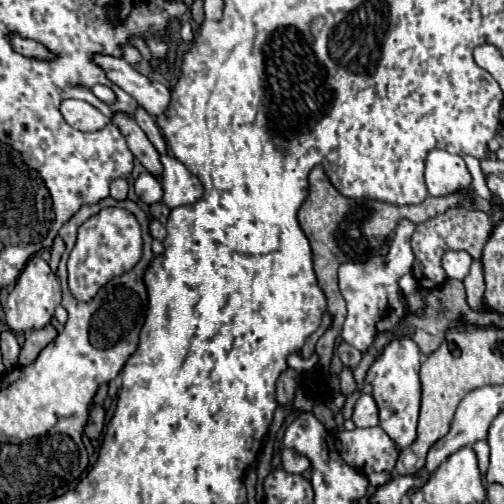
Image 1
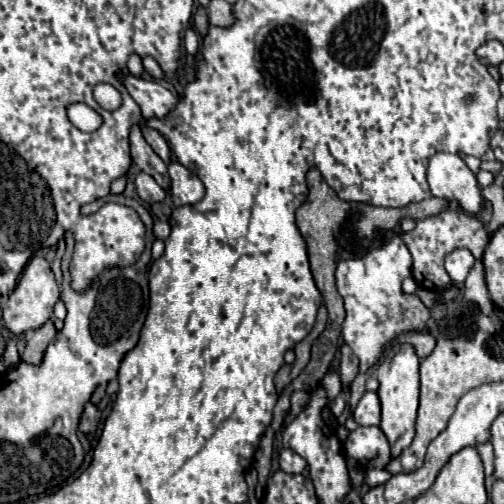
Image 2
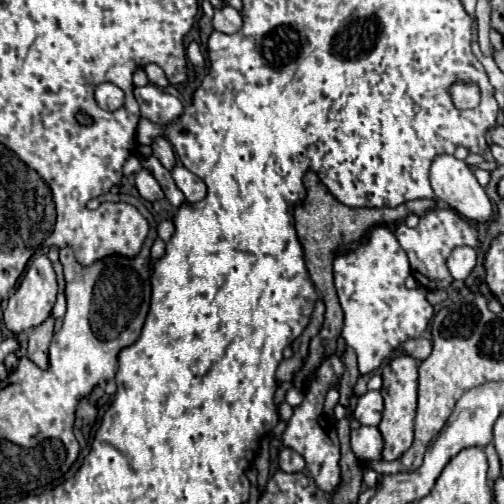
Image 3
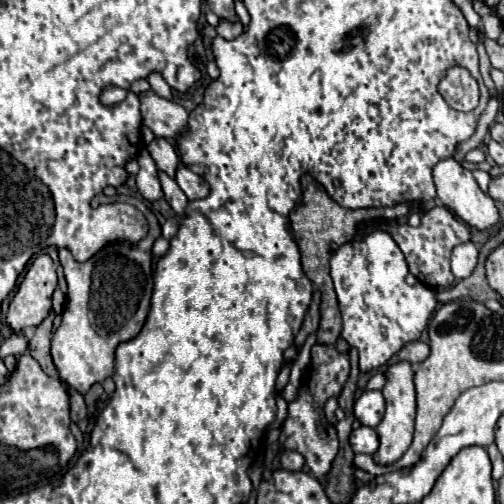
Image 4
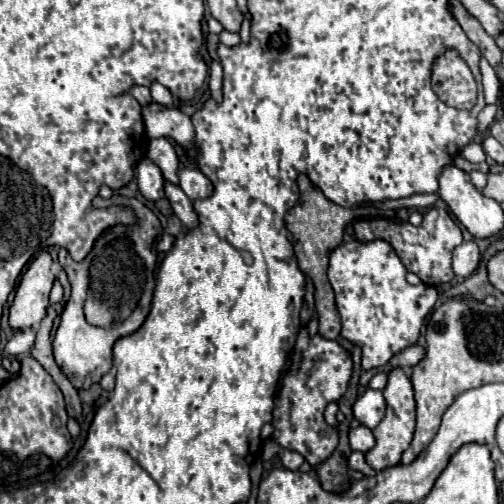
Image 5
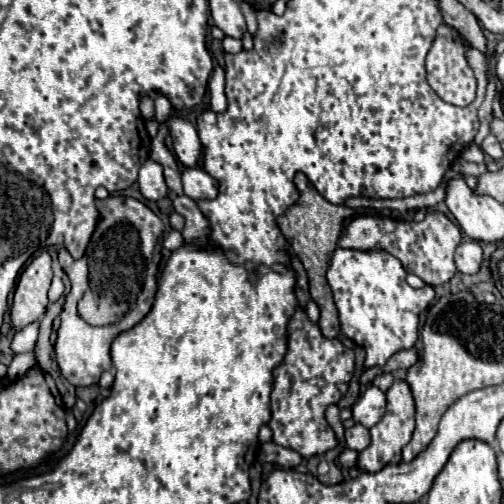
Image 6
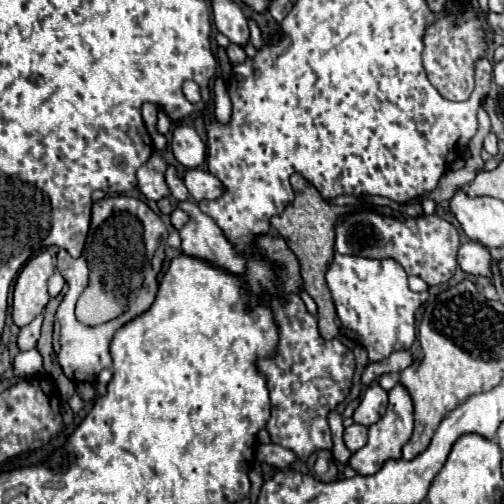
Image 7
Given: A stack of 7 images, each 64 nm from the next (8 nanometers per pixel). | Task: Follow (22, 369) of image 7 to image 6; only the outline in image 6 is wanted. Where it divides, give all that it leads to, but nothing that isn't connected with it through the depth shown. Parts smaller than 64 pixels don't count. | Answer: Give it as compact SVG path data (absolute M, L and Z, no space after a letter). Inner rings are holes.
M16 354L14 360L10 362L8 366L8 378L14 380L14 378L20 378L28 368L32 368L32 364L36 364L36 358L34 354Z

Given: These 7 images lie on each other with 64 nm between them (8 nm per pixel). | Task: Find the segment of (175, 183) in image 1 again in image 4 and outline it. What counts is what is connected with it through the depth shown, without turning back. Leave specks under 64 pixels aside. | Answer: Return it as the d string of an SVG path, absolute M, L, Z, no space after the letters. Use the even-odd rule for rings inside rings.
M180 164L176 170L176 182L182 188L182 192L188 196L188 200L206 198L210 192L208 182L204 178L200 178L198 174L194 174L192 170L188 170L184 164Z

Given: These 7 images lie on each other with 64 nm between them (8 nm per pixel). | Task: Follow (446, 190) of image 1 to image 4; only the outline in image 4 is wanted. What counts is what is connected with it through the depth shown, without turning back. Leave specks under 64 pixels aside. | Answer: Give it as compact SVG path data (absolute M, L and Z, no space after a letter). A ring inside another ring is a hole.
M444 158L440 160L434 170L432 170L432 176L434 176L434 184L436 184L436 192L438 192L438 198L442 200L442 204L452 210L458 218L462 218L464 222L468 222L470 226L478 228L478 230L486 230L490 226L494 226L500 216L498 216L498 210L496 210L496 204L494 200L480 190L478 182L474 180L472 172L466 170L460 162L456 162L454 158Z

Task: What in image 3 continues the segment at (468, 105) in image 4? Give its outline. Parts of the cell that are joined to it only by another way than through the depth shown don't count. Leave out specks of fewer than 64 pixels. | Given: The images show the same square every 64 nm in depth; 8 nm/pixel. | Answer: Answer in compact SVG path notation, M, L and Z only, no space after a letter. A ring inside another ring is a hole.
M454 84L452 98L456 100L458 108L476 108L480 102L480 90L474 84Z

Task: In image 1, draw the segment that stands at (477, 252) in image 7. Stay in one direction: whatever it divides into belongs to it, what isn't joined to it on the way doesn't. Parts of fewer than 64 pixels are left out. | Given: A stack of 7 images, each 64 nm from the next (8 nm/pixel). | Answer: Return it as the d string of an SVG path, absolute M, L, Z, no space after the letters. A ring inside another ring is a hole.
M448 250L442 256L442 268L448 274L448 278L458 278L464 280L464 276L468 274L472 264L472 258L468 256L468 252L458 252L458 250Z

